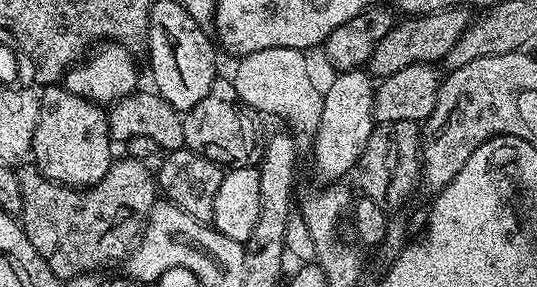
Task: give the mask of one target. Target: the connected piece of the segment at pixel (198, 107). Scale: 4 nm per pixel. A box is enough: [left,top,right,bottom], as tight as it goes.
[184,77,260,168]

